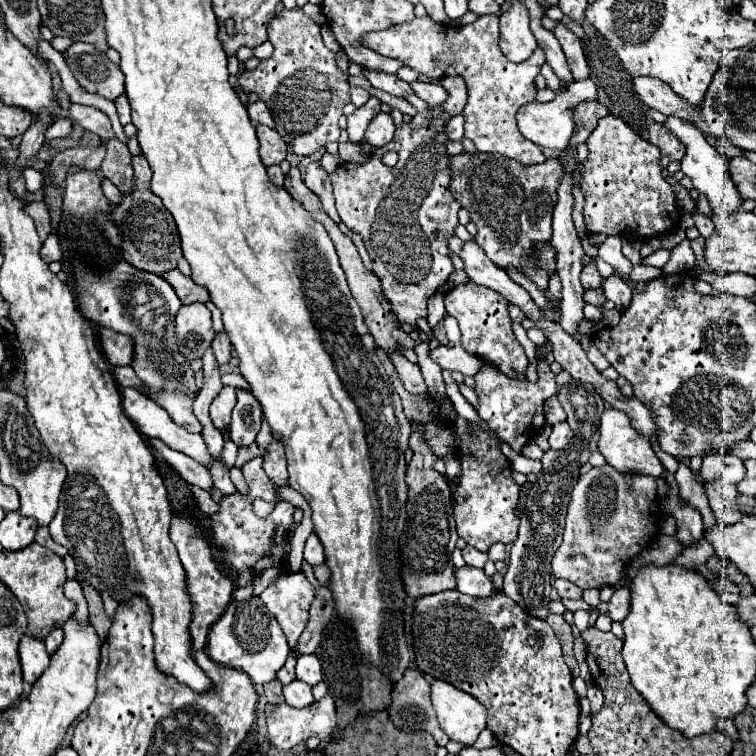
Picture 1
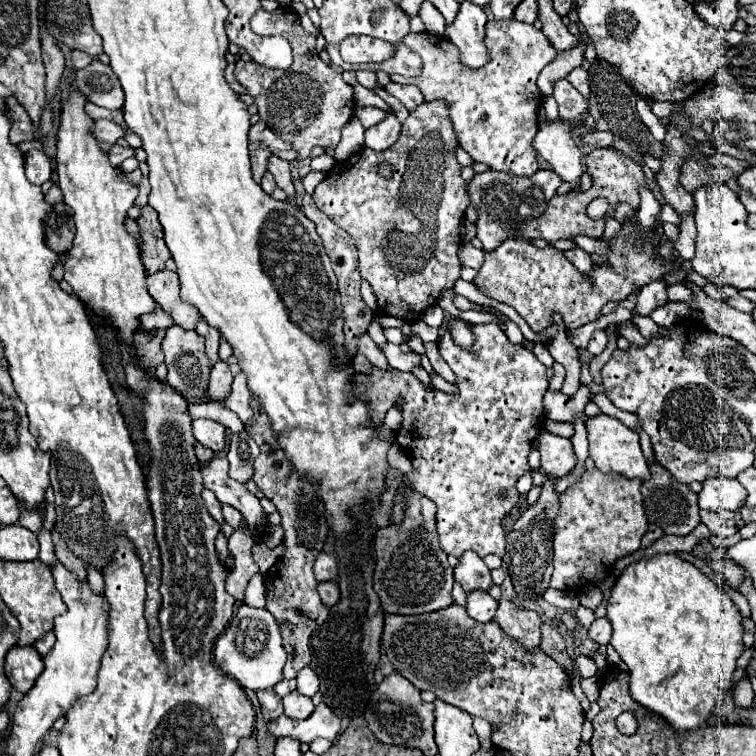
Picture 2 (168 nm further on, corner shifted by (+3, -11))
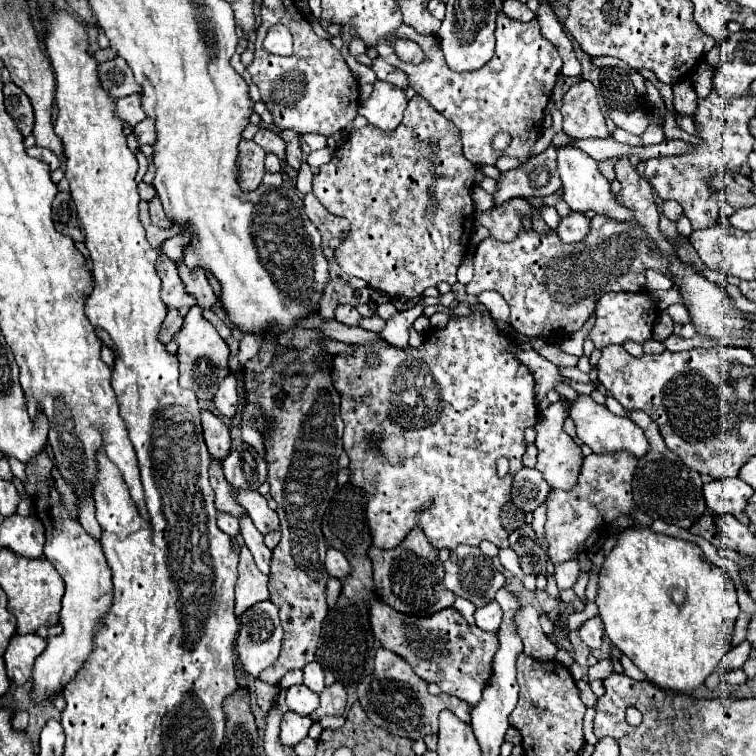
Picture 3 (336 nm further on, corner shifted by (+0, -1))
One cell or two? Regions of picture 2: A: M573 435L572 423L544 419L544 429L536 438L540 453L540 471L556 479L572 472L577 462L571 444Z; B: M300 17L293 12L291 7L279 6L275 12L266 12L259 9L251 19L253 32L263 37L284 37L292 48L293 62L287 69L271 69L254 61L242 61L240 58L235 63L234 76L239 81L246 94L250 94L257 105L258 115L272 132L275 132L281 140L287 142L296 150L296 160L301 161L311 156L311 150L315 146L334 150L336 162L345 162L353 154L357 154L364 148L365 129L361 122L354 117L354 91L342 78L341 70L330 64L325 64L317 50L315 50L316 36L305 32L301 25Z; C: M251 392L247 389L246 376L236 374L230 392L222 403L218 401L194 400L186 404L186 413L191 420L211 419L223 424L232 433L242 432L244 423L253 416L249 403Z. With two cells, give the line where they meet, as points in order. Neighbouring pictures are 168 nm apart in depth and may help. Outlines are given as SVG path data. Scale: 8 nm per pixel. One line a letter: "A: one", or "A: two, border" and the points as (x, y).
A: two, border (543, 429), (557, 435), (570, 439)
B: two, border (353, 116), (341, 128), (341, 137), (334, 149)
C: two, border (222, 402), (233, 411), (244, 422)

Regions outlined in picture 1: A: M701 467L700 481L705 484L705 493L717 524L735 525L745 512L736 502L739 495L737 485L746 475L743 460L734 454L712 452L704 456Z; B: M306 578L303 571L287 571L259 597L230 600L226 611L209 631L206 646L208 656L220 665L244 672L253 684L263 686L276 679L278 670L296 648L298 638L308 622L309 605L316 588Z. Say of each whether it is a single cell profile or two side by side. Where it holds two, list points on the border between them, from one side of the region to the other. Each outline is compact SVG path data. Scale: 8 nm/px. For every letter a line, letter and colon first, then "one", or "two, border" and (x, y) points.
A: two, border (705, 484), (716, 479), (726, 479), (736, 486)
B: two, border (259, 597), (279, 625), (292, 650)

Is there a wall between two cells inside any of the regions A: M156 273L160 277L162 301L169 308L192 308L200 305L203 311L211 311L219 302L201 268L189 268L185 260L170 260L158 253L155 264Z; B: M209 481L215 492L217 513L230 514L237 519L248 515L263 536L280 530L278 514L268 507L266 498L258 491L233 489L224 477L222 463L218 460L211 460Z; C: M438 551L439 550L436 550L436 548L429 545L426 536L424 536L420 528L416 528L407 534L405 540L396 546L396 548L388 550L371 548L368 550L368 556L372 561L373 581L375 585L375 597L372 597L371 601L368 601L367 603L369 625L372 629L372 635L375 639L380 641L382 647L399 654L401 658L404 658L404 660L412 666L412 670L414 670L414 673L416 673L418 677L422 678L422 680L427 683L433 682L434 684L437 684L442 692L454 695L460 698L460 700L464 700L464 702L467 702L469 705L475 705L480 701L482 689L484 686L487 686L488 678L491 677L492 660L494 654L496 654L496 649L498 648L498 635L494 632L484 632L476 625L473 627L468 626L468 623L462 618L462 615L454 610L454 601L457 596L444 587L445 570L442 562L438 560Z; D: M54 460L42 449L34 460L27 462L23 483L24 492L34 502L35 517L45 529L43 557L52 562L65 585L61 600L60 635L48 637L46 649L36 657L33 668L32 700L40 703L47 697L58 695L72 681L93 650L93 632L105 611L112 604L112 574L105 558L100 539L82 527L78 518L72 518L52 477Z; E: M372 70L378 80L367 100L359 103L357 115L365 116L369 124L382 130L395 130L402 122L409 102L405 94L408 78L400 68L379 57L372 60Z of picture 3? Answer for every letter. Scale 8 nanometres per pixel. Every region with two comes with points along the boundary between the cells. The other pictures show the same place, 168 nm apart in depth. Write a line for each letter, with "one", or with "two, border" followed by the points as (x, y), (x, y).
A: two, border (175, 262), (177, 274), (197, 304)
B: two, border (235, 489), (236, 500), (247, 514)
C: two, border (375, 597), (377, 596), (398, 611), (408, 615), (427, 616), (445, 607), (453, 607)
D: one
E: two, border (378, 80), (388, 81), (404, 89)

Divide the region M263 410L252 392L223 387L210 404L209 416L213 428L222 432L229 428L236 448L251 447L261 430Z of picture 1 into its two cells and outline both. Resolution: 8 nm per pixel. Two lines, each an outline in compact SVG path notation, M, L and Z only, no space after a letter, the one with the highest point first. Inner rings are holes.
M223 387L210 404L209 416L213 428L222 432L229 428L231 422L231 413L237 402L237 389L234 387Z
M237 390L237 402L231 413L230 438L236 448L251 447L261 430L263 410L252 392Z

